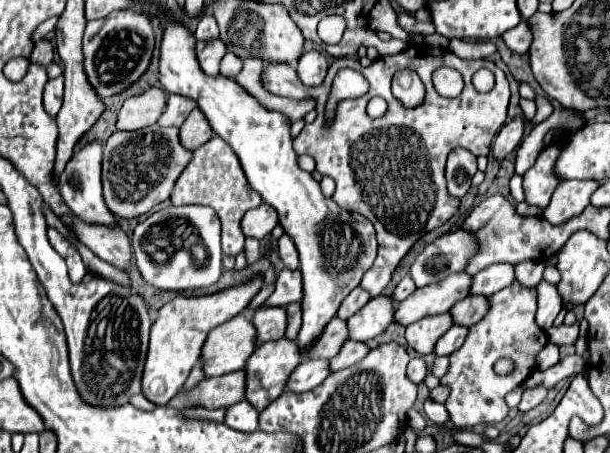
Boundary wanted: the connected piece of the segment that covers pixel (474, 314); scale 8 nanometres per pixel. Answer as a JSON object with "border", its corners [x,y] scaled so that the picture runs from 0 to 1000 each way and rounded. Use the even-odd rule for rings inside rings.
{"border":[[[766,651],[752,669],[746,669],[736,691],[739,691],[746,717],[772,722],[785,704],[792,704],[792,695],[798,691],[798,656],[792,656],[792,651]]]}

